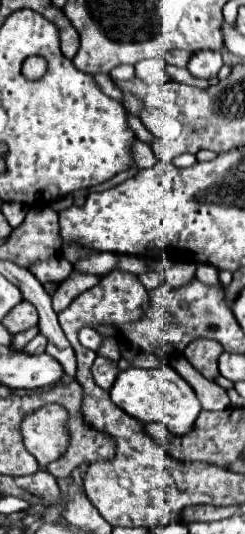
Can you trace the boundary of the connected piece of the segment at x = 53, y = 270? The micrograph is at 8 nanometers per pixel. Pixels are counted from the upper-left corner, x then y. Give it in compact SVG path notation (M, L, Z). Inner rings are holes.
M49 258L45 262L37 262L31 272L37 276L39 282L61 282L71 274L73 266L63 258Z

